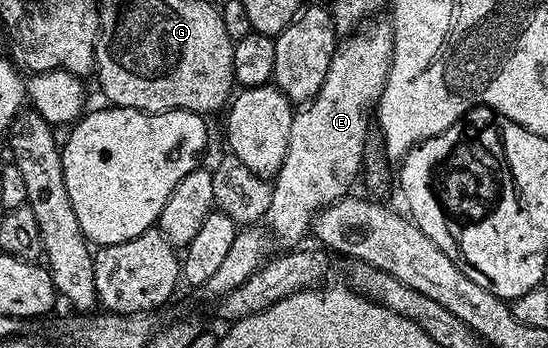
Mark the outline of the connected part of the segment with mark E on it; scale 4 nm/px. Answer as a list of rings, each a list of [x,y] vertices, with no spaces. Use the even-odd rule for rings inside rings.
[[[371,21],[360,26],[336,46],[333,61],[329,61],[329,73],[325,73],[325,81],[321,81],[318,93],[313,96],[310,103],[293,114],[293,125],[289,129],[289,149],[285,153],[281,169],[273,177],[275,188],[272,189],[271,200],[267,203],[266,226],[274,242],[284,243],[284,248],[291,249],[302,244],[299,242],[305,237],[308,238],[316,215],[331,203],[346,196],[352,190],[350,187],[360,178],[361,168],[365,162],[365,150],[369,145],[367,118],[370,115],[372,118],[373,108],[378,104],[385,89],[395,44],[392,24],[375,22],[379,21]]]

